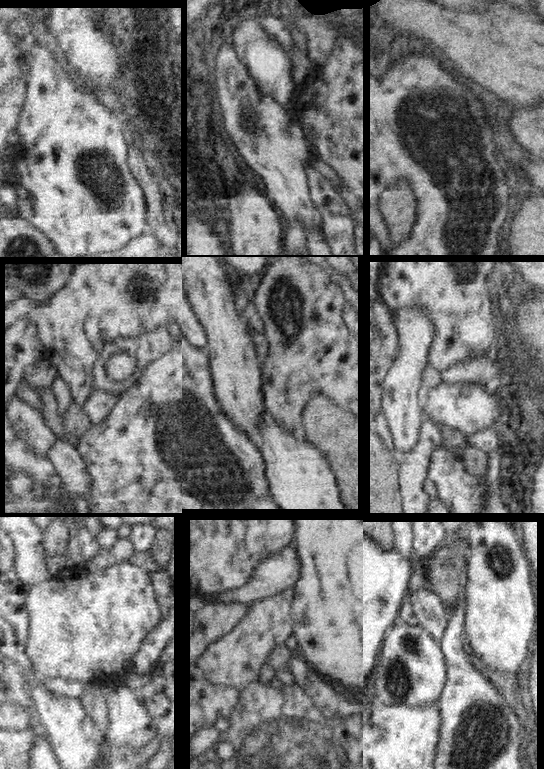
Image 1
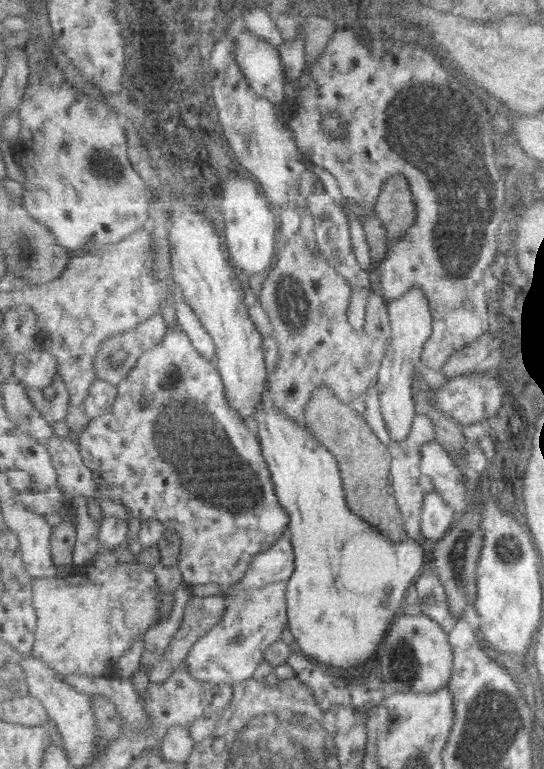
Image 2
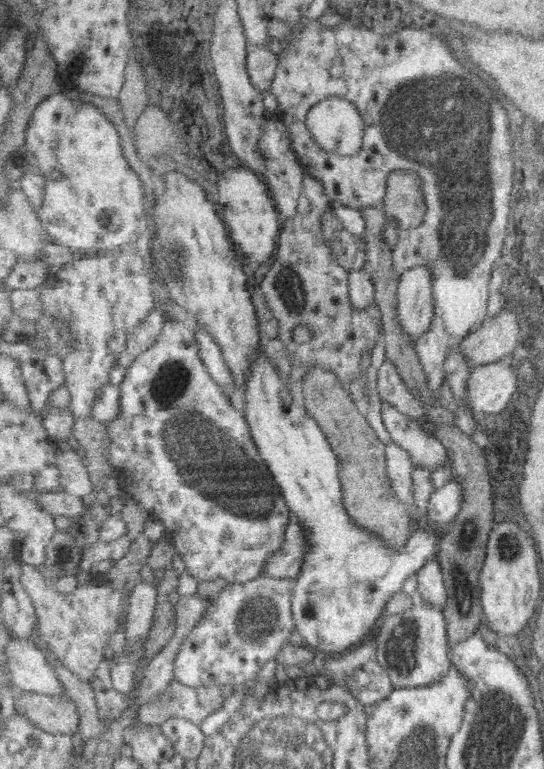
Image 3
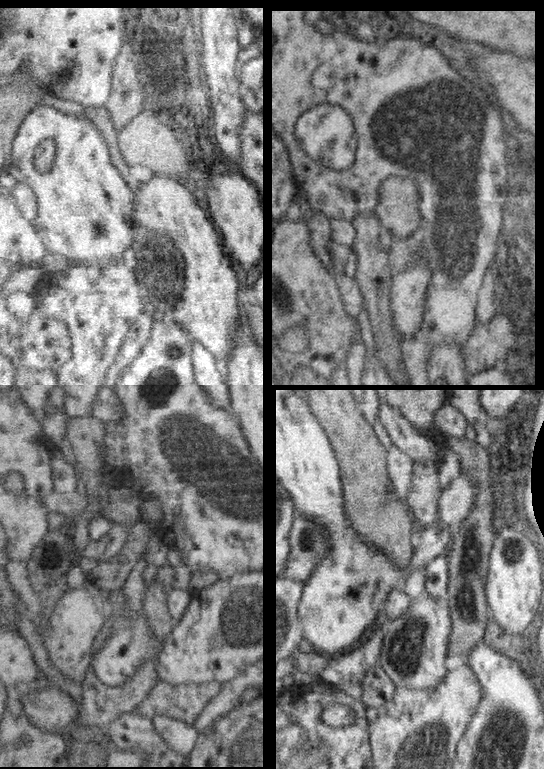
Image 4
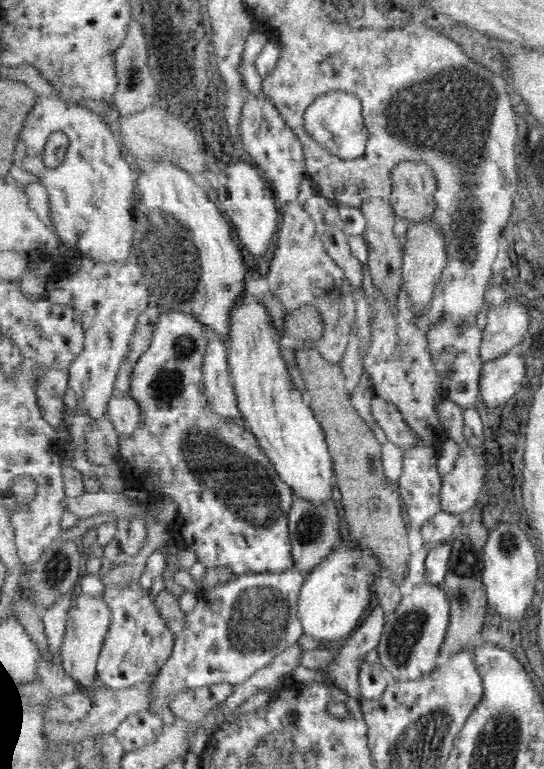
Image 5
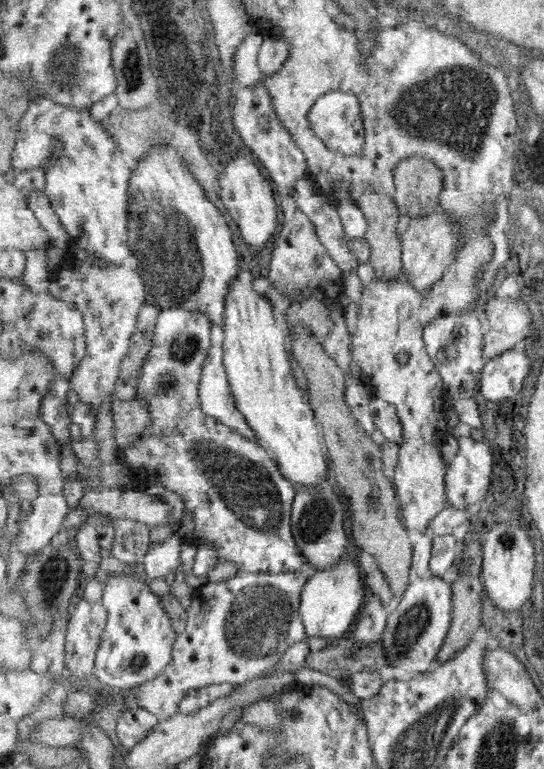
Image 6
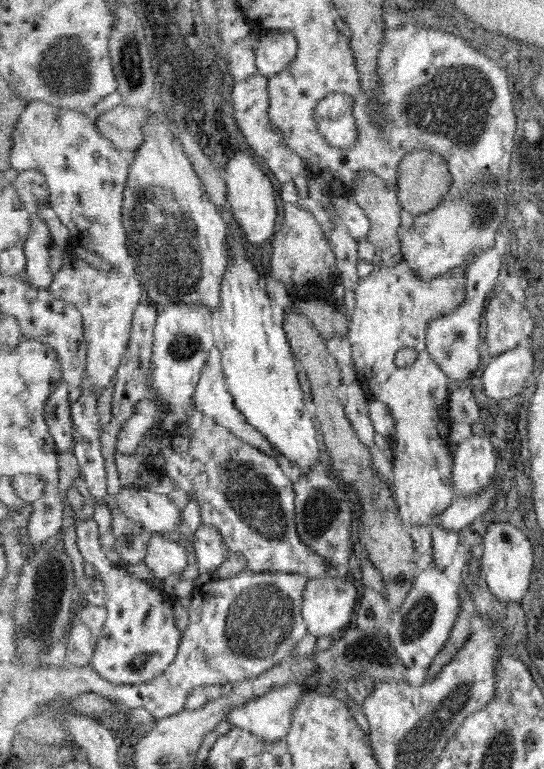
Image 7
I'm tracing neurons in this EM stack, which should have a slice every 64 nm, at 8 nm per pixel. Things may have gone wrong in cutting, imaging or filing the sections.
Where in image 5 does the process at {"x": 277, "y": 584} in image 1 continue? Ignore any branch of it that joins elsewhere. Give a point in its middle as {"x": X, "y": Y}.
{"x": 313, "y": 528}

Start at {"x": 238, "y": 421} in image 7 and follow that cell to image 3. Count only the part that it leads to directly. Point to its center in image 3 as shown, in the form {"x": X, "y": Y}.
{"x": 212, "y": 354}

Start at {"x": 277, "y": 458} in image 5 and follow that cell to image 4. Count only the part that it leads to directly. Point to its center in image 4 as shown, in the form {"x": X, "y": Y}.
{"x": 345, "y": 596}

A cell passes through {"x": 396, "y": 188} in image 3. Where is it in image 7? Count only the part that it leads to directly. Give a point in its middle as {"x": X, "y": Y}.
{"x": 426, "y": 178}

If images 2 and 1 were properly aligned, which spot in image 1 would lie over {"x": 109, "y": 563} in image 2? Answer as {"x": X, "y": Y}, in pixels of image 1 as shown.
{"x": 101, "y": 567}

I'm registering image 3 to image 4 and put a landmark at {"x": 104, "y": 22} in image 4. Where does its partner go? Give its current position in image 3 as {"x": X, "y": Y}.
{"x": 114, "y": 14}

